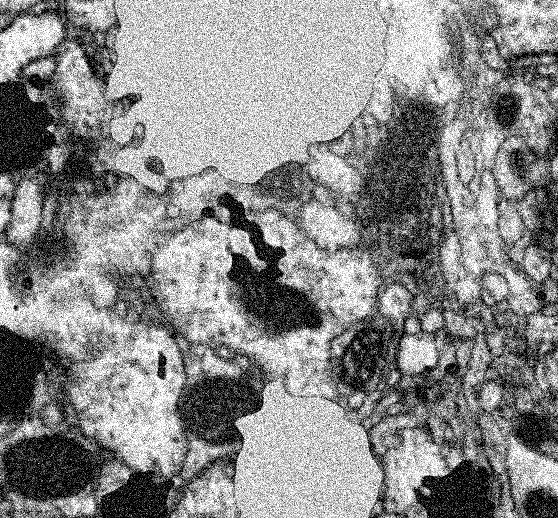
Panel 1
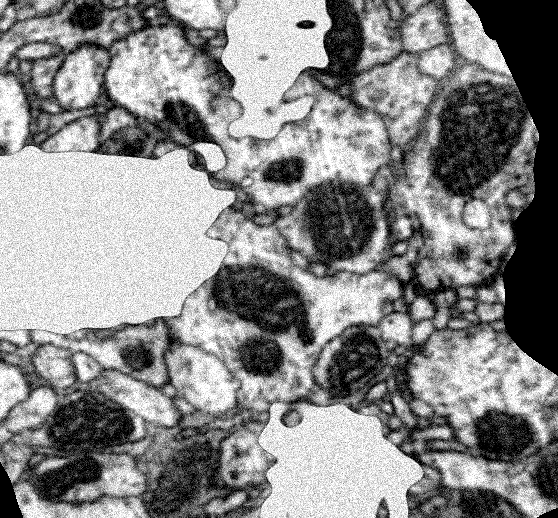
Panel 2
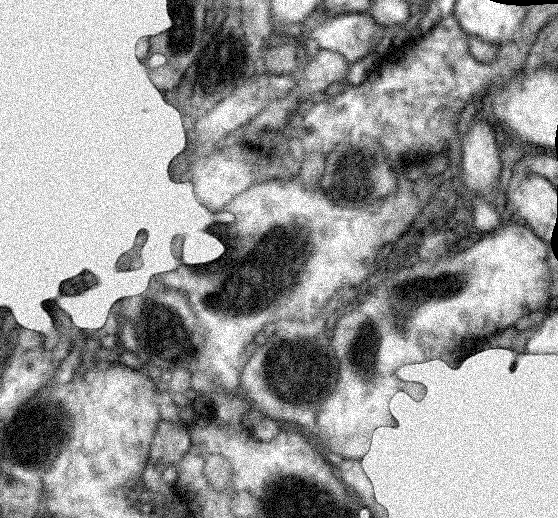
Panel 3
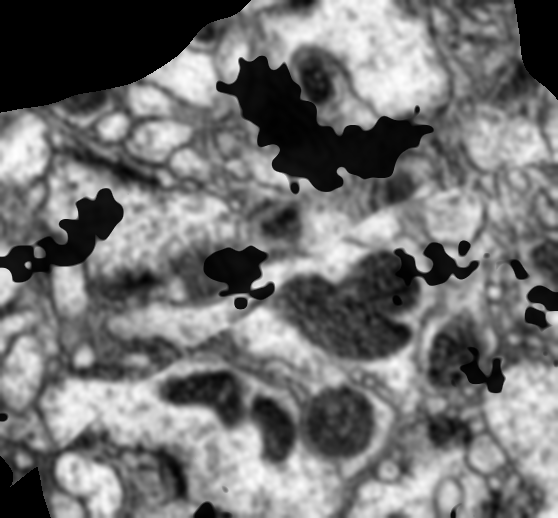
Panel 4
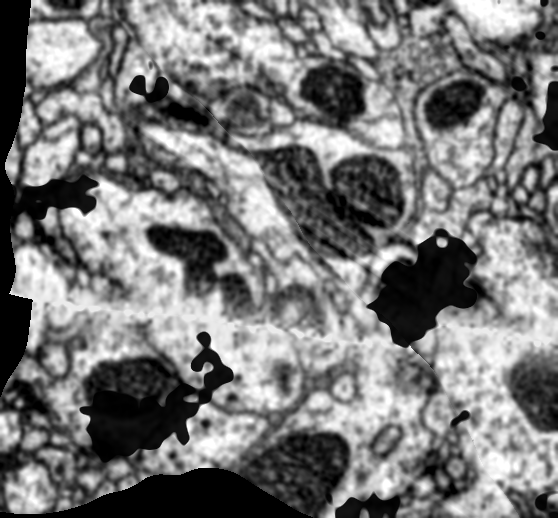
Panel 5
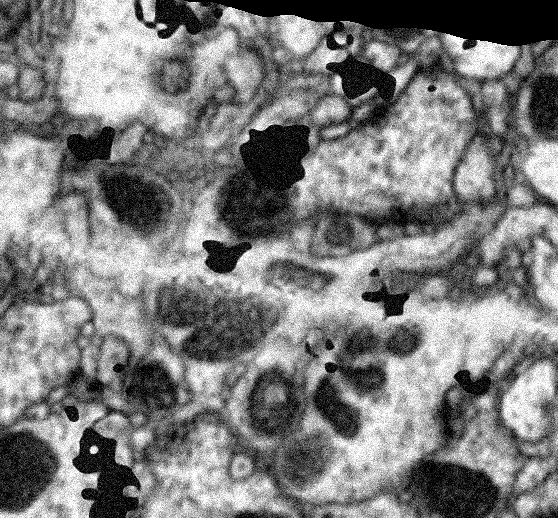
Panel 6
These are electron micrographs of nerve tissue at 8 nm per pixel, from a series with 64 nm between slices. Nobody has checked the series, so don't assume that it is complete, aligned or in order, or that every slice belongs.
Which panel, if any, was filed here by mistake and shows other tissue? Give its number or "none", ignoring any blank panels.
none

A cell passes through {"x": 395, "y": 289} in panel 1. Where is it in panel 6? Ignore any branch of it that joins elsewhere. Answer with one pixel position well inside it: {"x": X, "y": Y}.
{"x": 131, "y": 280}

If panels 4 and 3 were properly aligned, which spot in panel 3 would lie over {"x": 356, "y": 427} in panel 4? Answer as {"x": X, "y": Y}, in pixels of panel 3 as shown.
{"x": 285, "y": 377}

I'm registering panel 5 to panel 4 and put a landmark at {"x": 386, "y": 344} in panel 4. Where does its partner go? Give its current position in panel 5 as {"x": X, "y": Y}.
{"x": 349, "y": 246}

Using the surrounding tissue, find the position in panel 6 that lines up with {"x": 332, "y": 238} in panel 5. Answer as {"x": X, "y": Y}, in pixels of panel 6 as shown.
{"x": 222, "y": 343}

